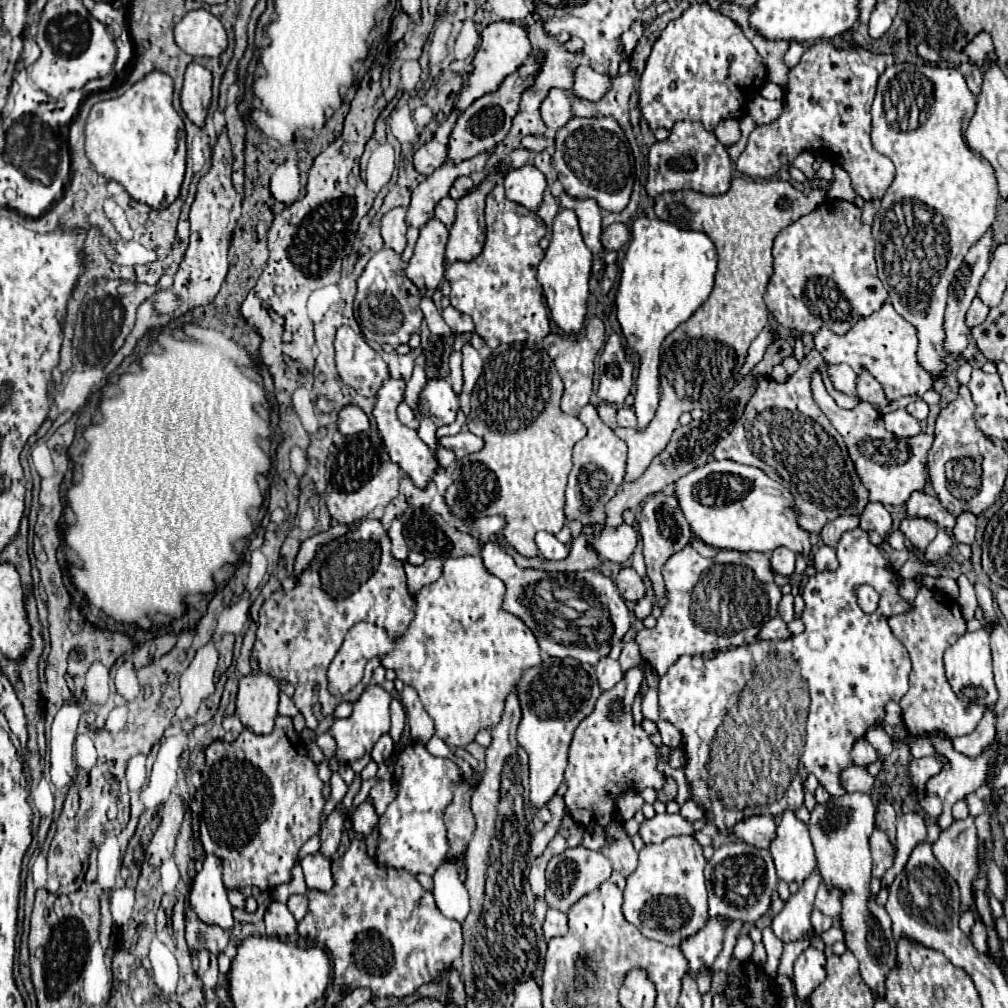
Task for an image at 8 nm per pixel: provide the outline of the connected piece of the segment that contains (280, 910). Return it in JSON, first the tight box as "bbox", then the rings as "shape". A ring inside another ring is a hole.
{"bbox":[265,902,297,938],"shape":[[[271,902],[267,912],[265,912],[265,926],[267,926],[267,936],[271,938],[289,938],[297,932],[297,922],[293,914],[289,912],[287,904],[281,902]]]}

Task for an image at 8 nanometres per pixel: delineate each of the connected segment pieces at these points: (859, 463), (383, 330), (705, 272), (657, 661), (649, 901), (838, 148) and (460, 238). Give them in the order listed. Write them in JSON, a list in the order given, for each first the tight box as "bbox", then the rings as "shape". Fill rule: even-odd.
[{"bbox":[811,370,936,504],"shape":[[[815,370],[811,378],[811,390],[815,404],[821,408],[821,412],[829,418],[829,422],[835,426],[835,430],[843,436],[845,446],[849,450],[849,456],[855,464],[855,470],[863,482],[863,486],[869,490],[869,500],[883,502],[883,504],[905,504],[915,490],[923,490],[927,482],[927,452],[931,448],[931,438],[934,437],[934,425],[936,418],[927,419],[925,433],[917,434],[913,438],[897,438],[895,434],[887,432],[881,420],[881,414],[873,408],[873,404],[859,400],[855,408],[845,410],[835,404],[835,400],[827,394],[821,374]]]},{"bbox":[353,248,424,346],"shape":[[[383,248],[369,260],[369,264],[365,266],[363,274],[357,280],[357,296],[353,304],[355,320],[367,340],[399,346],[399,344],[407,344],[409,338],[415,332],[419,332],[419,326],[424,319],[420,308],[422,297],[419,293],[411,294],[411,290],[419,289],[411,284],[411,280],[405,276],[401,266],[407,266],[407,262],[403,262],[401,256],[395,254],[393,250]],[[389,290],[401,290],[401,298],[395,298]]]},{"bbox":[617,218,717,428],"shape":[[[637,218],[631,228],[631,242],[621,262],[621,280],[617,290],[617,320],[627,346],[639,358],[635,378],[633,410],[639,428],[647,426],[659,406],[659,348],[665,336],[685,322],[711,294],[717,270],[717,252],[703,232],[679,230],[669,222]]]},{"bbox":[635,544,781,676],"shape":[[[687,544],[667,560],[663,576],[669,602],[657,626],[639,630],[635,638],[643,658],[659,676],[685,654],[707,658],[711,652],[751,644],[763,624],[777,616],[781,590],[773,582],[769,558],[761,552],[719,550],[719,554],[709,560]]]},{"bbox":[623,836,707,946],"shape":[[[677,836],[667,838],[661,844],[645,844],[639,852],[639,866],[637,870],[627,876],[625,886],[625,902],[623,914],[627,922],[635,924],[643,936],[651,940],[659,940],[669,946],[679,946],[679,938],[687,938],[687,934],[695,934],[695,930],[703,928],[707,922],[707,888],[705,888],[705,868],[707,860],[703,858],[703,850],[693,836]]]},{"bbox":[737,40,895,200],"shape":[[[825,40],[811,46],[803,54],[801,62],[789,70],[789,84],[785,90],[785,112],[775,122],[771,122],[767,126],[757,126],[749,134],[747,146],[737,160],[737,170],[741,174],[747,174],[749,178],[771,178],[779,172],[779,168],[791,164],[795,160],[795,156],[799,156],[801,152],[815,150],[815,154],[819,158],[825,158],[831,164],[839,164],[849,172],[853,188],[863,200],[881,200],[885,190],[891,186],[891,182],[895,178],[895,166],[887,156],[875,152],[875,148],[871,146],[871,138],[869,138],[871,114],[869,114],[869,110],[871,110],[873,98],[875,98],[877,80],[883,74],[883,70],[891,64],[893,64],[893,56],[871,54],[865,48],[837,50],[835,46],[831,46]]]},{"bbox":[447,162,509,262],"shape":[[[499,162],[499,170],[485,176],[479,186],[475,186],[463,198],[457,200],[457,218],[449,230],[447,242],[447,262],[475,258],[475,254],[479,254],[479,250],[483,248],[485,196],[505,176],[507,168],[509,162]]]}]

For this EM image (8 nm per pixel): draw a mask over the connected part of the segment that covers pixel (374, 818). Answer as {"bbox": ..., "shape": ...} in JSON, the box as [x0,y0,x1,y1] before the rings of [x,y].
{"bbox":[351,798,379,834],"shape":[[[367,798],[365,802],[361,802],[355,812],[351,814],[351,828],[357,834],[369,834],[373,830],[373,826],[379,822],[379,816],[373,808],[373,802]]]}

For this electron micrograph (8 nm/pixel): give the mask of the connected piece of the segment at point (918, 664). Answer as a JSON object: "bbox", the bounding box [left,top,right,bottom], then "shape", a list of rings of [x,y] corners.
{"bbox":[889,590,987,738],"shape":[[[919,590],[915,600],[911,602],[911,610],[905,614],[897,614],[889,618],[889,626],[897,640],[907,648],[913,664],[911,672],[911,686],[909,692],[901,698],[899,706],[903,710],[903,724],[909,736],[923,736],[929,732],[943,732],[947,738],[971,734],[981,718],[987,712],[987,706],[967,704],[955,696],[951,690],[945,668],[943,668],[943,654],[945,650],[963,636],[965,620],[961,616],[959,606],[947,606],[945,596],[939,596],[935,590]]]}

